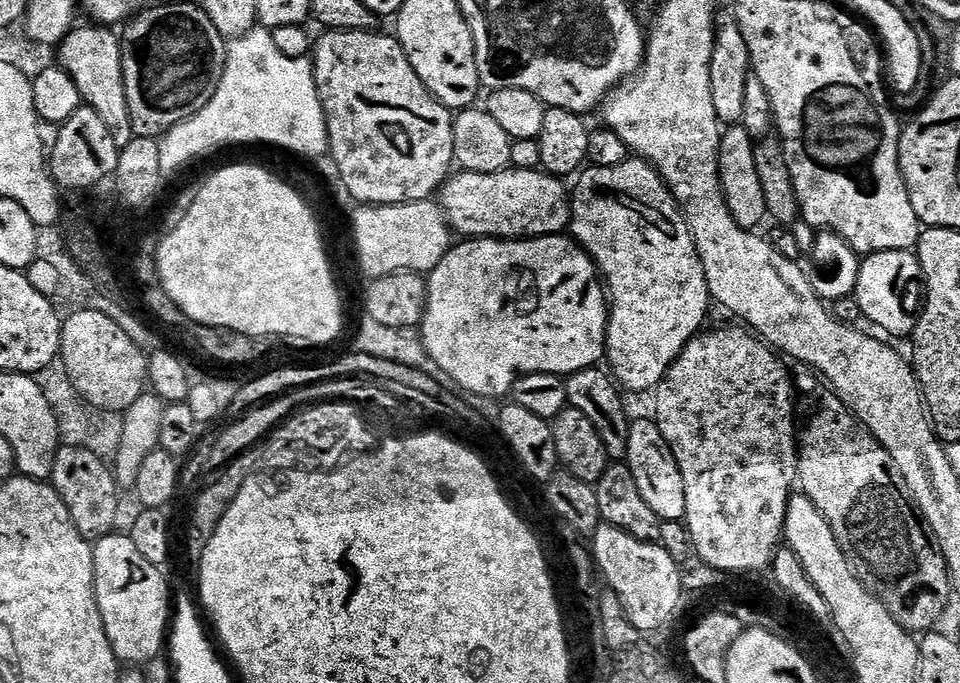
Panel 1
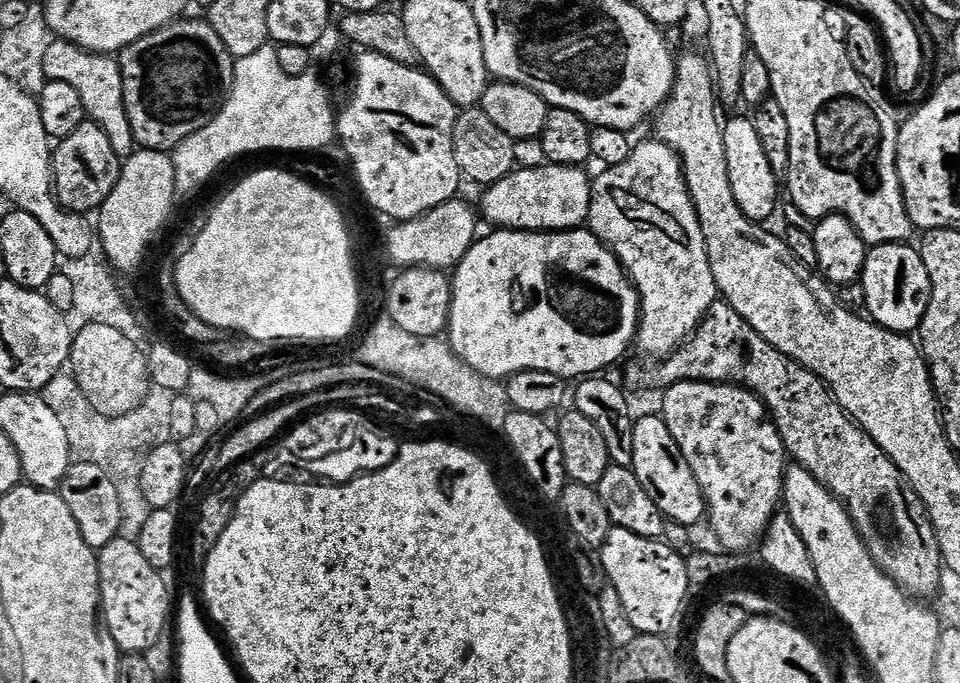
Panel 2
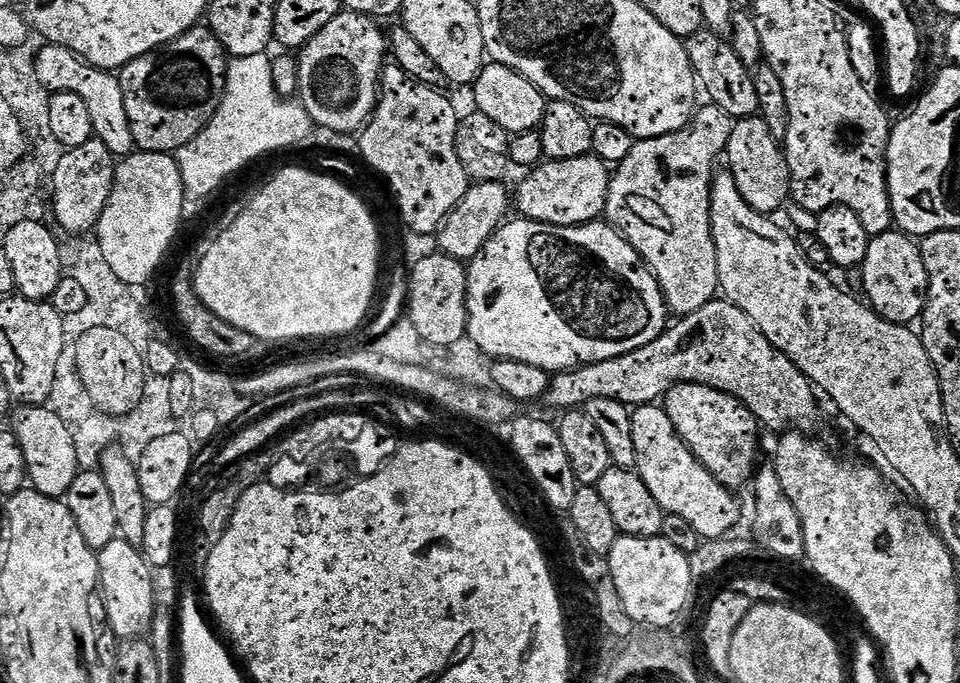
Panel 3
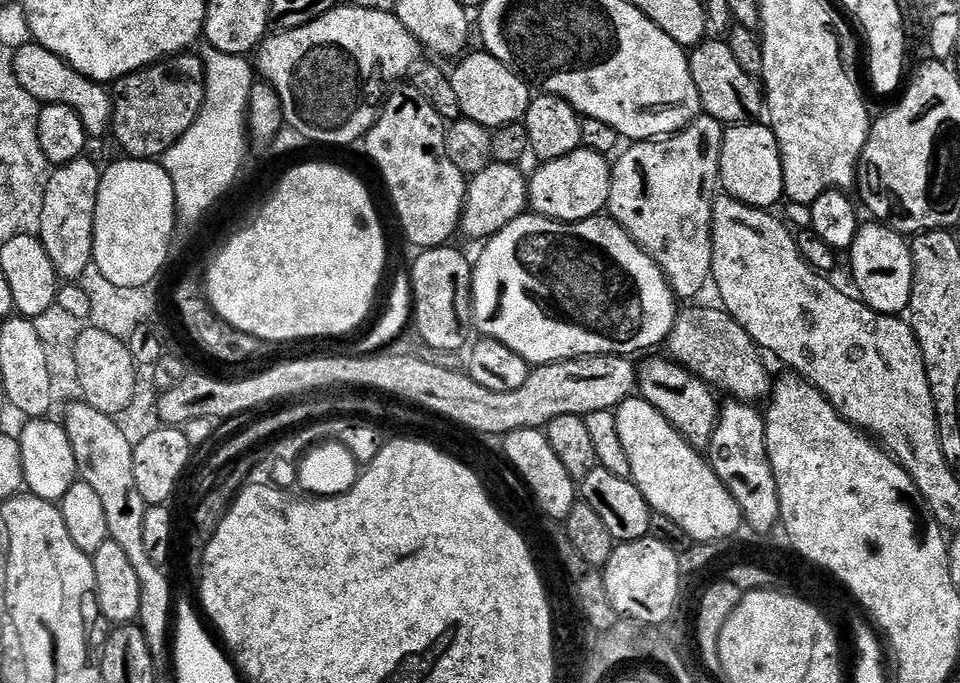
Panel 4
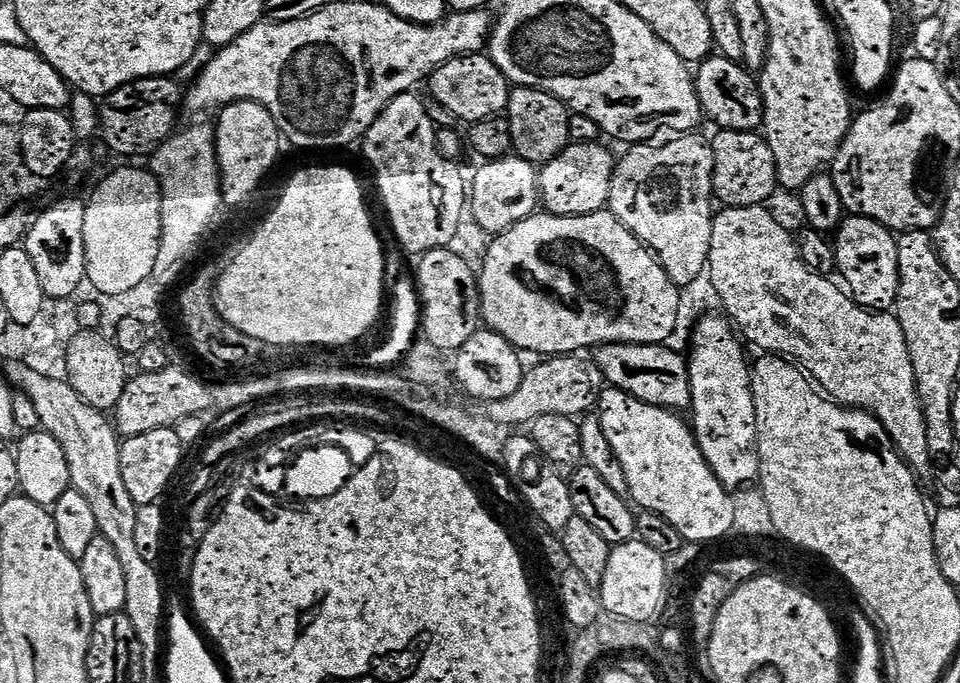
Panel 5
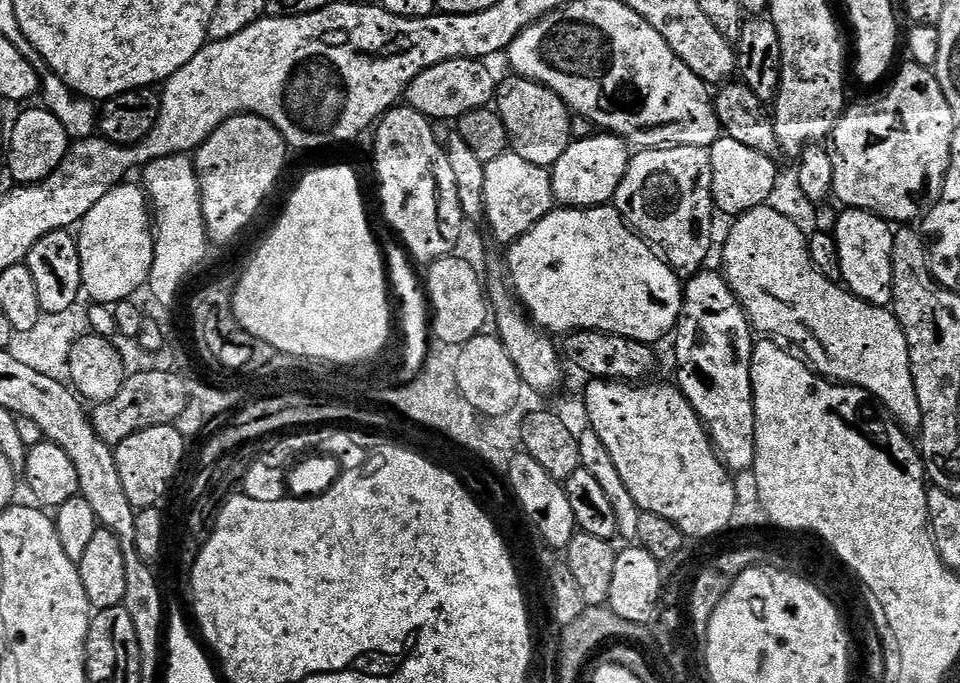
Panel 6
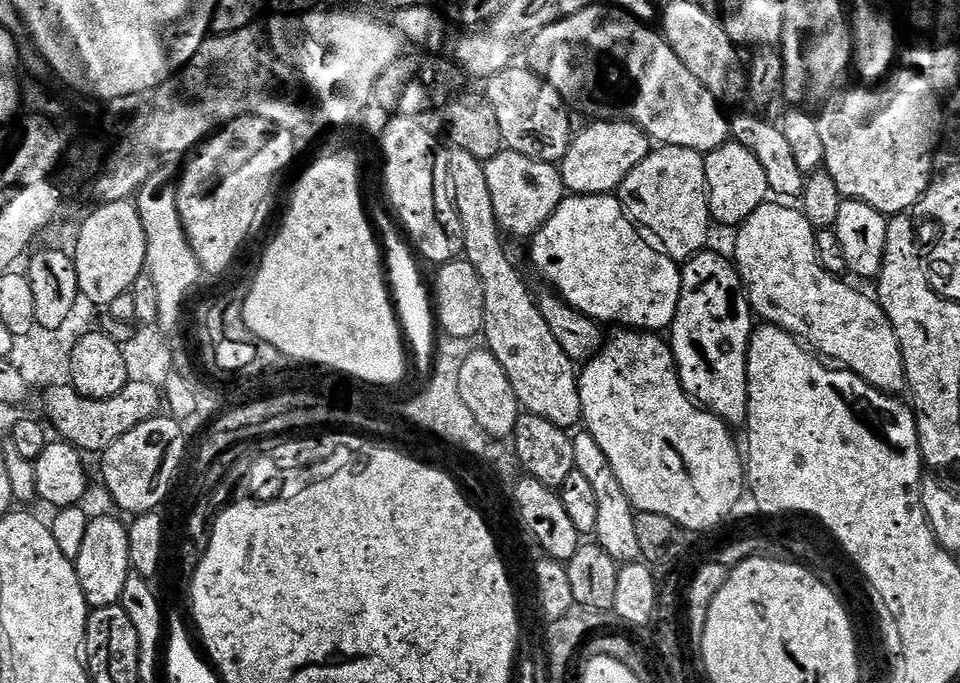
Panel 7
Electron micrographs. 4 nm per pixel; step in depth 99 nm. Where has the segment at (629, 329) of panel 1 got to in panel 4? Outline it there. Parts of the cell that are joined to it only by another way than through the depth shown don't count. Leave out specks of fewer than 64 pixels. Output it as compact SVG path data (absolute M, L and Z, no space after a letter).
M692 122L670 136L642 140L629 148L632 149L622 153L620 161L614 164L610 176L608 204L616 207L610 212L611 219L625 229L636 245L656 263L656 267L664 273L669 289L677 297L692 296L703 286L704 280L706 284L709 279L712 260L709 233L700 232L700 211L706 208L704 175L708 172L708 140L696 122Z

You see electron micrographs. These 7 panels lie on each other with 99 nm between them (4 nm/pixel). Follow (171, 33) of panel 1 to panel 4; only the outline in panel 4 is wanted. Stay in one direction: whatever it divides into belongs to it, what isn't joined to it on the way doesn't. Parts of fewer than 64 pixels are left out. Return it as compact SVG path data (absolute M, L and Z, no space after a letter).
M188 55L165 56L111 85L110 136L120 143L124 151L121 153L137 160L163 157L168 147L195 122L204 102L206 73L201 57Z

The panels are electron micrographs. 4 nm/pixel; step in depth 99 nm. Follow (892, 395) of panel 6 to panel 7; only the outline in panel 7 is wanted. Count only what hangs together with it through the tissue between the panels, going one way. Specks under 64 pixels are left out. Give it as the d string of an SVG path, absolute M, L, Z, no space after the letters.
M765 202L758 206L758 210L754 210L754 214L750 214L750 218L746 218L744 224L739 225L736 234L736 271L748 292L753 313L761 321L786 330L797 340L815 349L821 357L858 374L858 378L870 382L870 386L878 390L889 394L905 391L904 359L898 334L894 334L894 326L890 326L890 318L886 318L879 303L869 293L868 297L866 293L851 288L847 279L824 269L818 258L817 229L812 228L799 207L791 208Z

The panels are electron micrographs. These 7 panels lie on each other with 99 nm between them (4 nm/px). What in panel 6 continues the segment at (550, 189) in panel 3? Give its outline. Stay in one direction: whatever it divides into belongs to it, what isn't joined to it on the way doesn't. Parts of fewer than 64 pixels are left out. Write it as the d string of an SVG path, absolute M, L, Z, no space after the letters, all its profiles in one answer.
M593 134L581 140L573 140L562 154L562 158L558 158L558 162L550 169L555 203L565 208L603 208L611 205L615 201L618 186L628 169L629 159L630 145L621 136Z

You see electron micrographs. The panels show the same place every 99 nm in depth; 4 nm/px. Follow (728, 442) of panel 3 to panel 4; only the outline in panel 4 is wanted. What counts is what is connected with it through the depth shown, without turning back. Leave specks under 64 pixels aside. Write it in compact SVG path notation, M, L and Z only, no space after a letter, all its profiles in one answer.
M669 359L648 360L639 365L636 374L639 399L650 402L672 424L673 428L693 446L707 445L715 428L718 415L717 404L714 404L713 389L704 381L692 375L679 364Z

